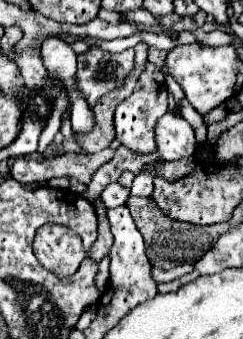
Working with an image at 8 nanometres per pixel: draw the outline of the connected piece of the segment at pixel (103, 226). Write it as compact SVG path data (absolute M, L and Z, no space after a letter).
M100 198L94 199L92 205L98 218L98 237L92 247L88 250L88 258L94 258L100 262L102 258L109 254L113 244L113 235L110 231L109 221L106 215L106 207Z

